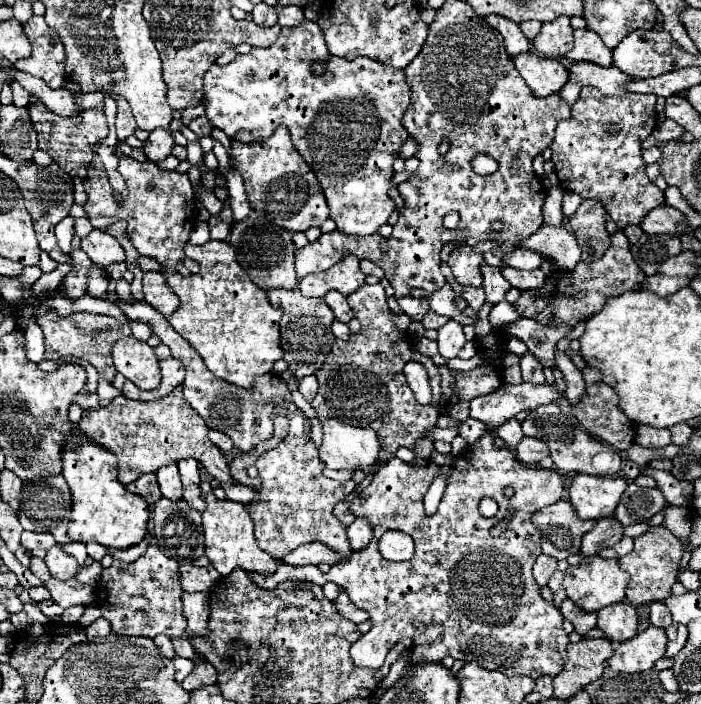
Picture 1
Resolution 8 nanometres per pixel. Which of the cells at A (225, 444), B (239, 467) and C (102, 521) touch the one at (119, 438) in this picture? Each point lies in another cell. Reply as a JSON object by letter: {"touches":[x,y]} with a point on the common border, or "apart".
{"A":{"touches":[215,444]},"B":{"touches":[230,473]},"C":{"touches":[104,448]}}

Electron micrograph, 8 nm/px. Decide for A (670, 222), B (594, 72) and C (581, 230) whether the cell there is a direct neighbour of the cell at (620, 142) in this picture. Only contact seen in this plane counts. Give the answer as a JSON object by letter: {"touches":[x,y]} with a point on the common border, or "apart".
{"A":{"touches":[650,211]},"B":{"touches":[599,91]},"C":{"touches":[599,201]}}

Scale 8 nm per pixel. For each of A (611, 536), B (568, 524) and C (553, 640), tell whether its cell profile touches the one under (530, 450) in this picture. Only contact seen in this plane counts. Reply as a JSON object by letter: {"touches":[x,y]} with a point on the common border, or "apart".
{"A":"apart","B":"apart","C":{"touches":[520,461]}}

